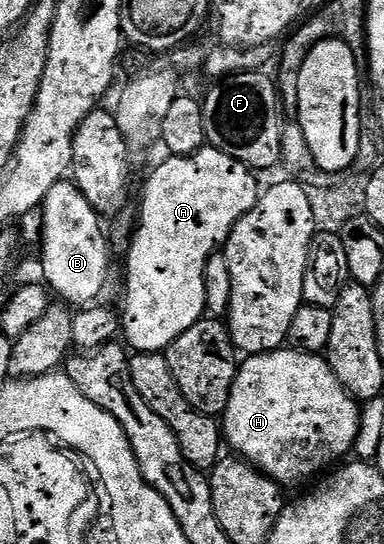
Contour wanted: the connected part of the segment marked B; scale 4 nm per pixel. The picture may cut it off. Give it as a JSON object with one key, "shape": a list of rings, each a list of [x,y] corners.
{"shape":[[[62,180],[47,192],[39,207],[40,214],[41,270],[48,289],[77,308],[96,303],[109,282],[109,242],[101,227],[102,215],[87,204],[87,196],[79,192],[72,180]]]}

